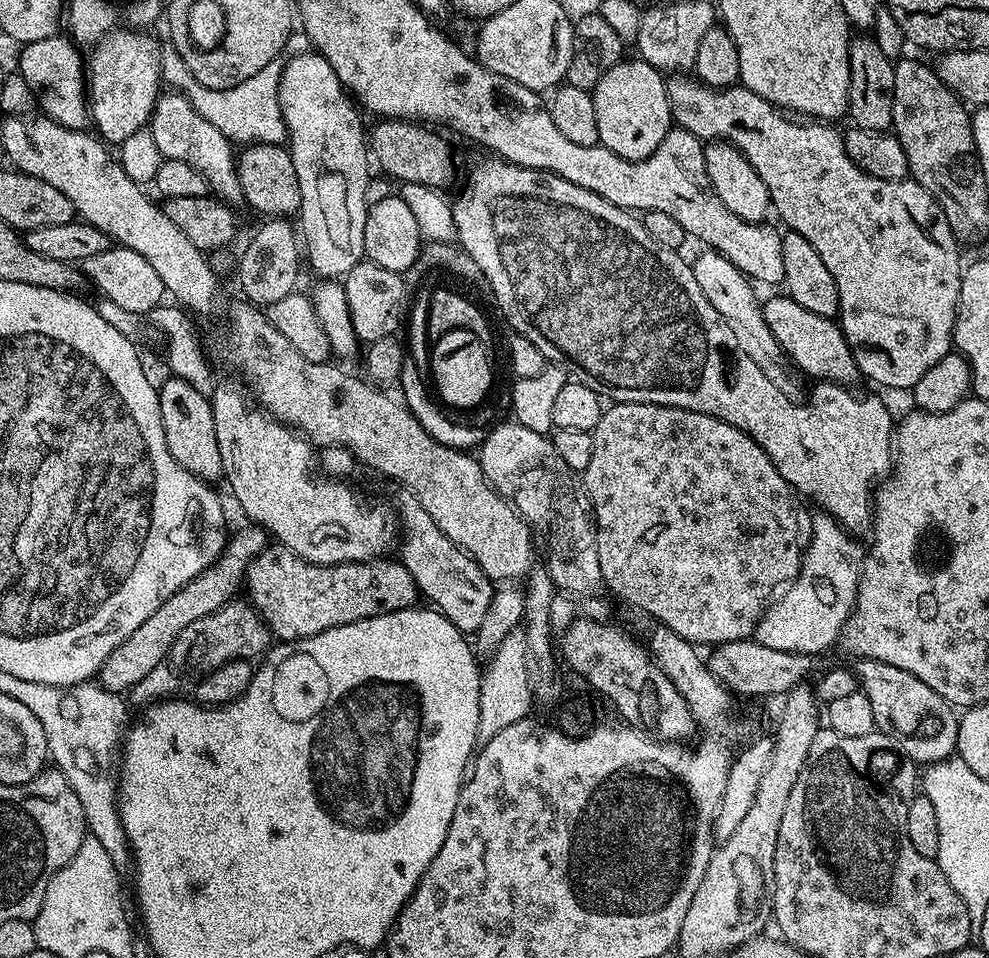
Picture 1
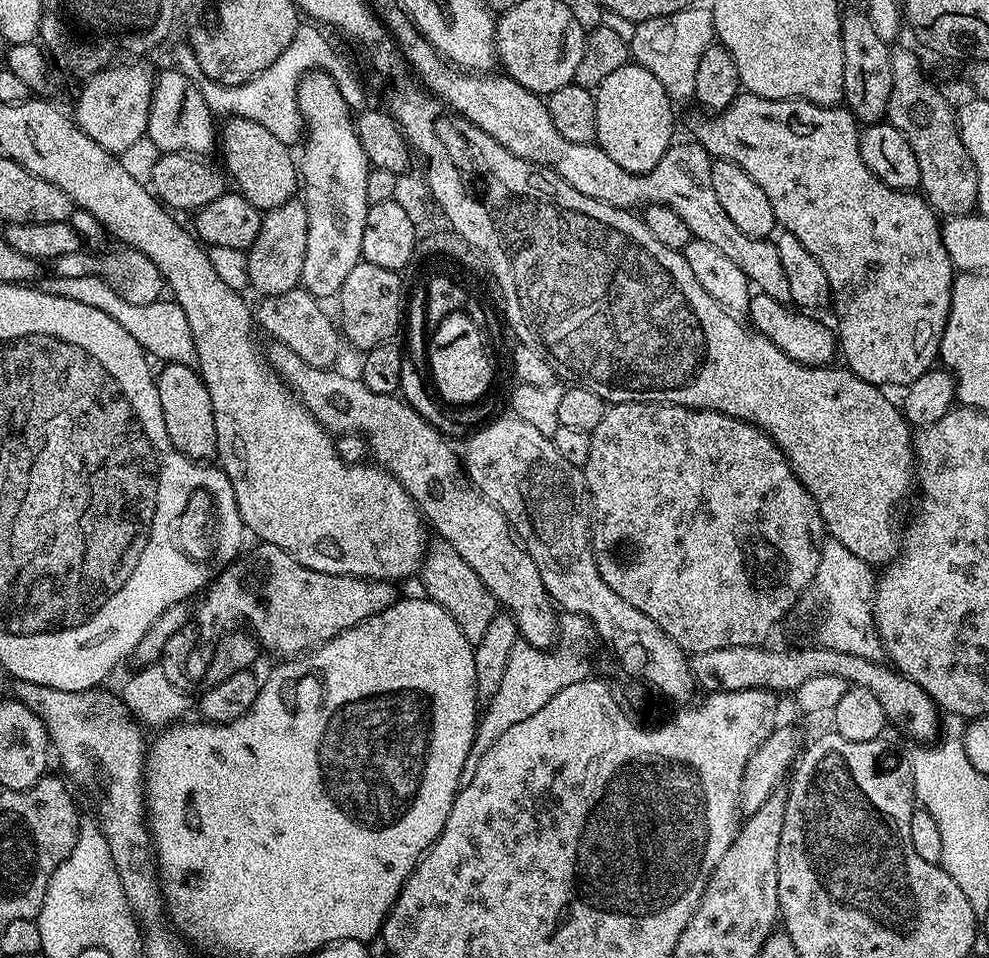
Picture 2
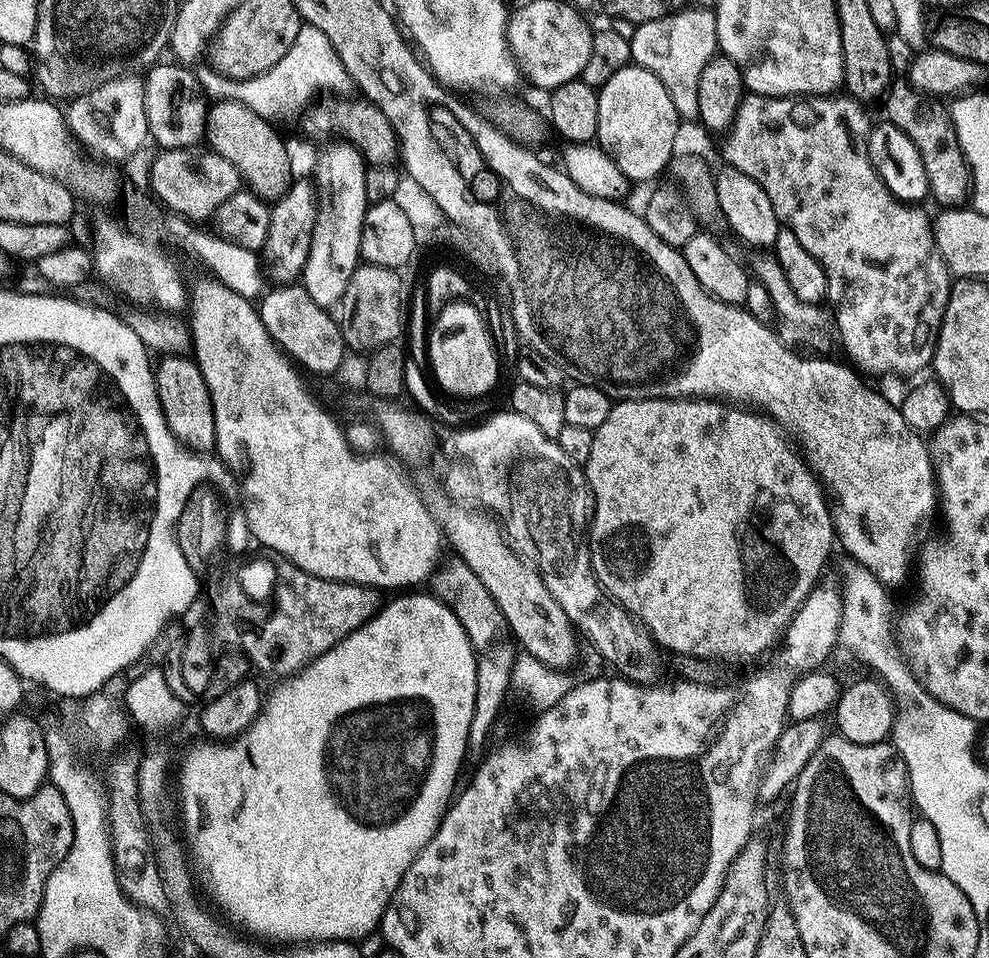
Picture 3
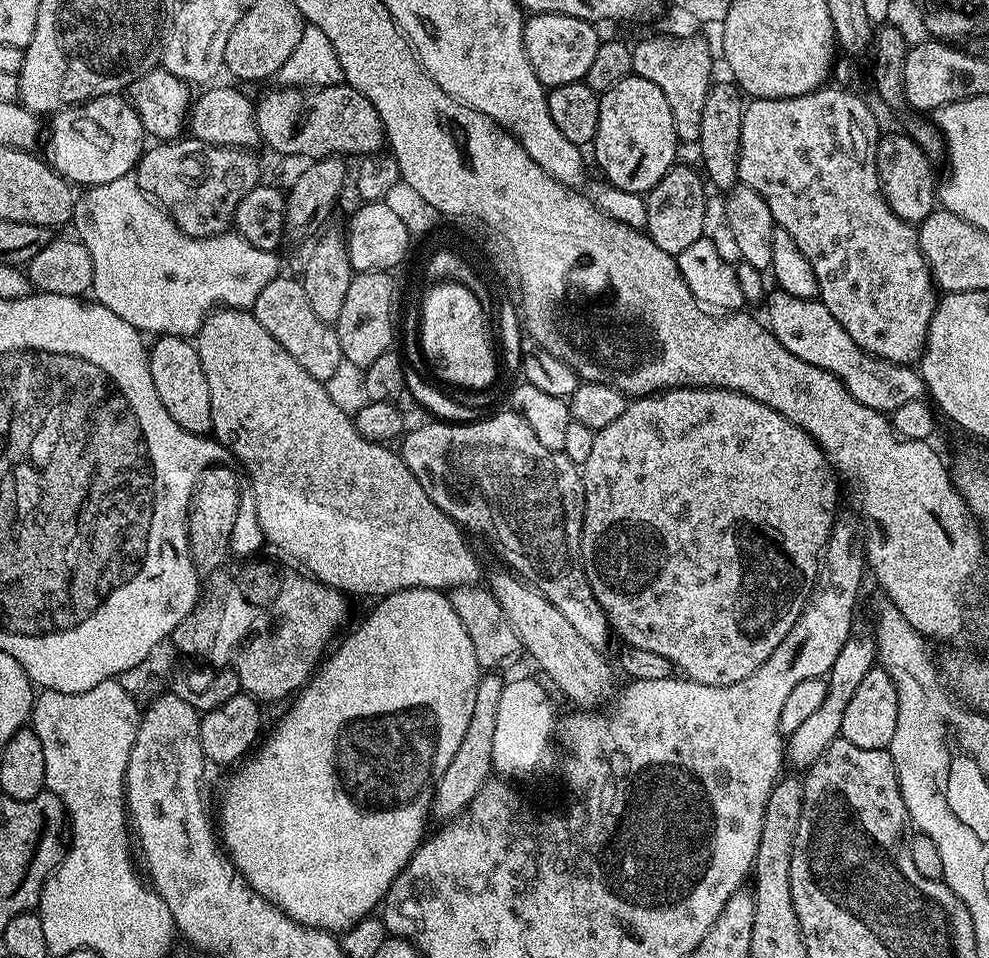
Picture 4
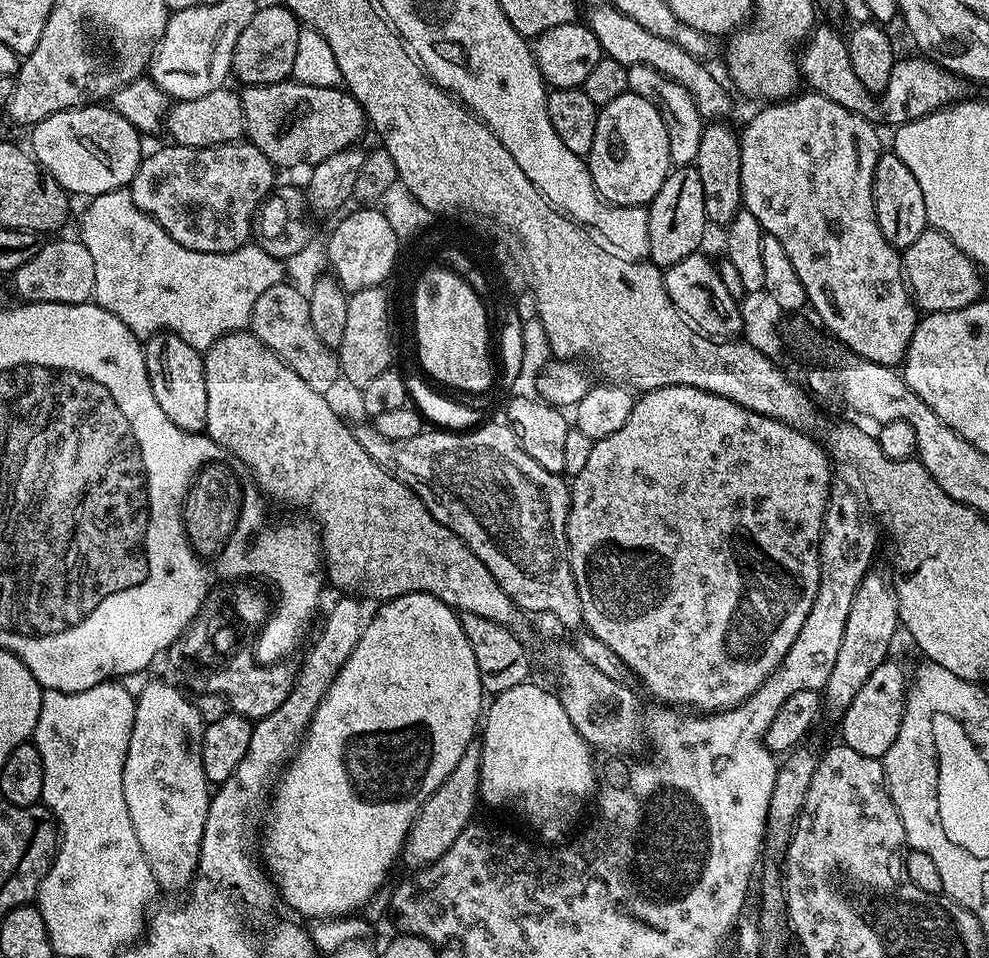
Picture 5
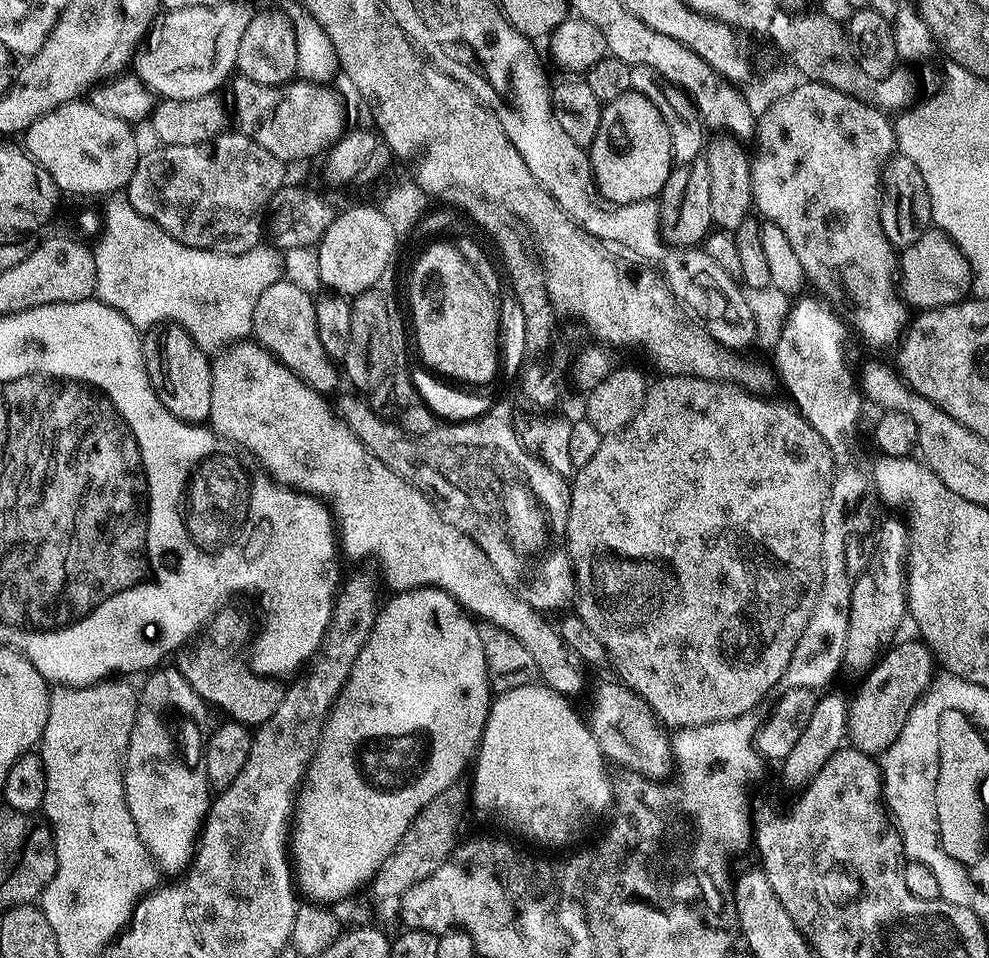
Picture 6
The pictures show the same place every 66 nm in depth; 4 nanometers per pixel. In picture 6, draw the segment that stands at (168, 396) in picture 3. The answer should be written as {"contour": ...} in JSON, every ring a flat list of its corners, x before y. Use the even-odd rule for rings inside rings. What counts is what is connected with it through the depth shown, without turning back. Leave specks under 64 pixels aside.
{"contour":[[171,322,145,331,144,365,156,396,174,414,174,418,186,424,203,425,210,414,210,390,212,389,212,360,190,338,179,324]]}

